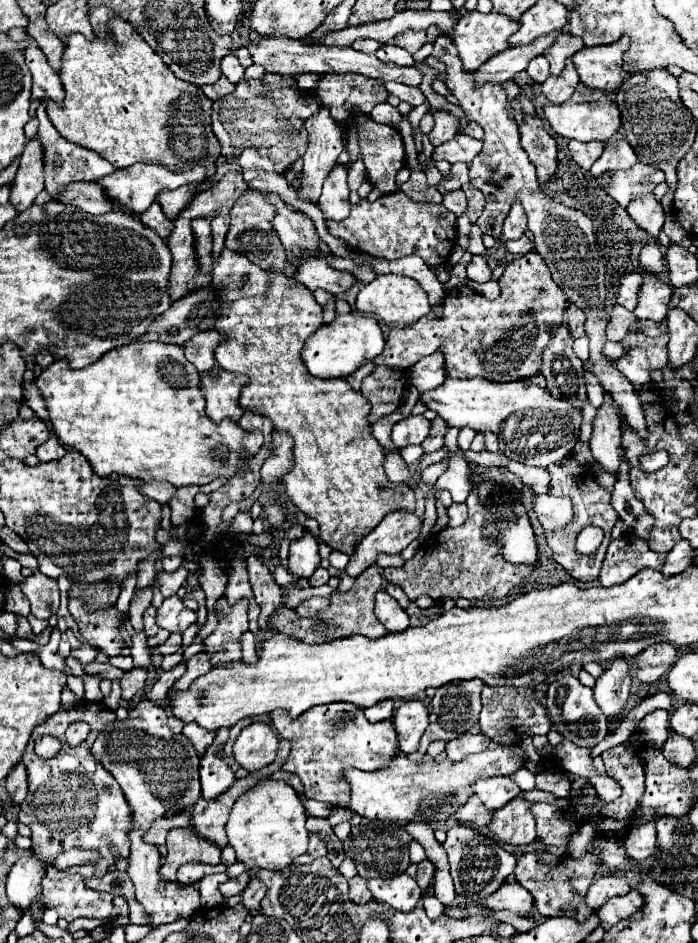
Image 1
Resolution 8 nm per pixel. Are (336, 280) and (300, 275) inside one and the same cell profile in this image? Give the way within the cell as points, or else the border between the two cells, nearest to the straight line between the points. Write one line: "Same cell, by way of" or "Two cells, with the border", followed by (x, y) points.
Same cell, by way of (318, 274)

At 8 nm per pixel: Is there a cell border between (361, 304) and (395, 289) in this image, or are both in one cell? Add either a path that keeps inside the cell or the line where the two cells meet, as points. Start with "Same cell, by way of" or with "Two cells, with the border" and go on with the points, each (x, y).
Same cell, by way of (362, 301), (383, 298)

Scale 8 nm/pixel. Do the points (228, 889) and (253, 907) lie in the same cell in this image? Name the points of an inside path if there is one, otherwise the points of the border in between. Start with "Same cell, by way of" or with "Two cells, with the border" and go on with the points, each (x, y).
Two cells, with the border (241, 894), (244, 892), (244, 889), (248, 886), (248, 881), (250, 880), (250, 874), (248, 871)

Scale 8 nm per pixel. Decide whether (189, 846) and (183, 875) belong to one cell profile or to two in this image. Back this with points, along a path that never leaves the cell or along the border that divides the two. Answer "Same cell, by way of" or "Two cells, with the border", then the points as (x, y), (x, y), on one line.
Two cells, with the border (183, 886), (183, 883), (181, 881), (178, 881), (177, 878), (178, 869), (181, 868), (182, 865), (193, 863), (216, 866), (219, 865), (221, 862)

